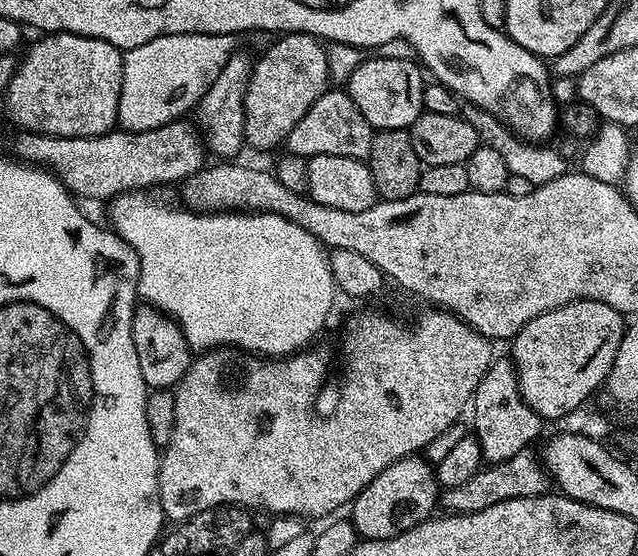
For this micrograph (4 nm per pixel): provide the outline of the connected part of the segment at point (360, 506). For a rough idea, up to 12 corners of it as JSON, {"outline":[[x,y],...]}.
{"outline":[[409,455],[355,497],[362,539],[391,539],[431,518],[435,468]]}

